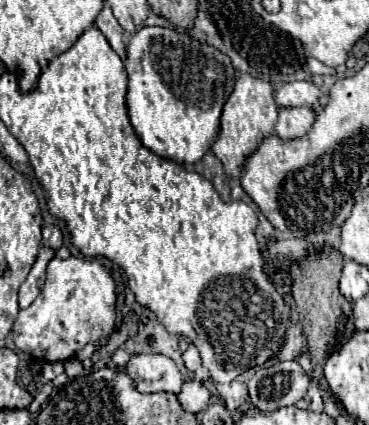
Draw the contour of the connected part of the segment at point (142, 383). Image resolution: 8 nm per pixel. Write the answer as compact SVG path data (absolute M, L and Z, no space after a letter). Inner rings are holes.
M134 354L126 364L140 392L174 392L182 388L182 374L174 360L162 354Z

